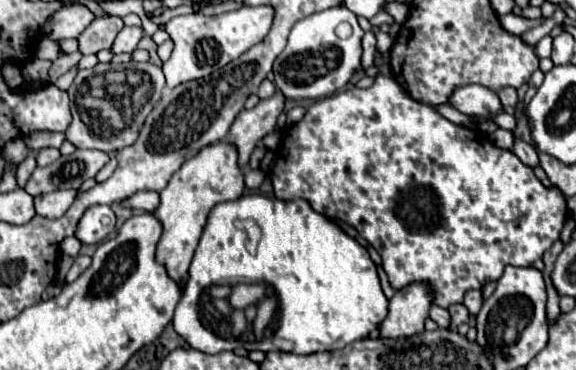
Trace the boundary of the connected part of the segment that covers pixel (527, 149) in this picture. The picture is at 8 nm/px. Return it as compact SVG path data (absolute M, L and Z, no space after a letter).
M515 139L515 147L513 147L513 153L531 169L535 169L539 165L539 153L533 145L529 143L523 143L521 139Z

